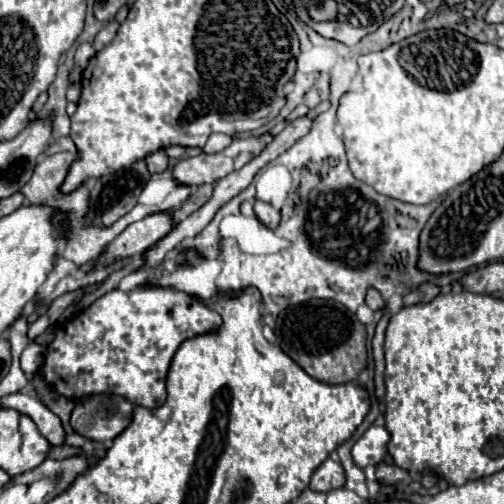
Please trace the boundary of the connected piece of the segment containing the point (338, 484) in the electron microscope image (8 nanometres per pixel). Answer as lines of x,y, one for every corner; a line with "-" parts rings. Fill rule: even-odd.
328,458
316,468
312,482
310,482
310,488
316,492
328,492
334,488
342,488
342,480
344,480
342,466

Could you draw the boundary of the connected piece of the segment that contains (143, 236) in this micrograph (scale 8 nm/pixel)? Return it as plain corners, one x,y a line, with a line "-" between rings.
154,212
146,218
130,224
98,258
98,266
112,264
122,258
130,258
146,252
152,244
168,236
172,230
172,214
170,212

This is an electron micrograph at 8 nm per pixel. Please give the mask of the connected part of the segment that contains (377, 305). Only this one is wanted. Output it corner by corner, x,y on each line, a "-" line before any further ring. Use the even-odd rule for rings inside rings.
368,288
368,292
366,292
366,304
372,310
382,310
386,306
386,302
382,300
382,296
380,296
380,292
376,288

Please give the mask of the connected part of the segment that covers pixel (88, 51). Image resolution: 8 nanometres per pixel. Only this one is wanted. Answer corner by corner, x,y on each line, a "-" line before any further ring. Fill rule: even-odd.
80,44
78,50
76,50
76,56
74,56
76,66
78,66
78,68
86,68
88,62
90,62
90,58
92,58
94,54
96,54
96,50
94,50
92,44

